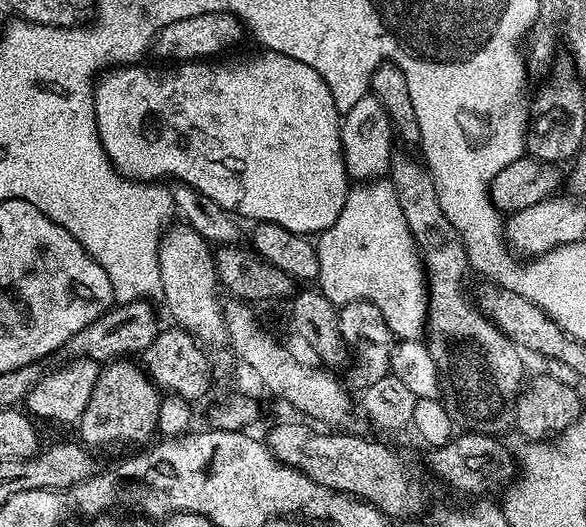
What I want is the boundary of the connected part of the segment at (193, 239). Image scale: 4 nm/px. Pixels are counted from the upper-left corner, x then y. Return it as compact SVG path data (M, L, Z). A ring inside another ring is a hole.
M177 224L166 229L159 247L162 298L165 297L165 305L178 328L191 334L202 346L224 346L228 340L222 304L217 299L219 282L214 250L191 226Z

